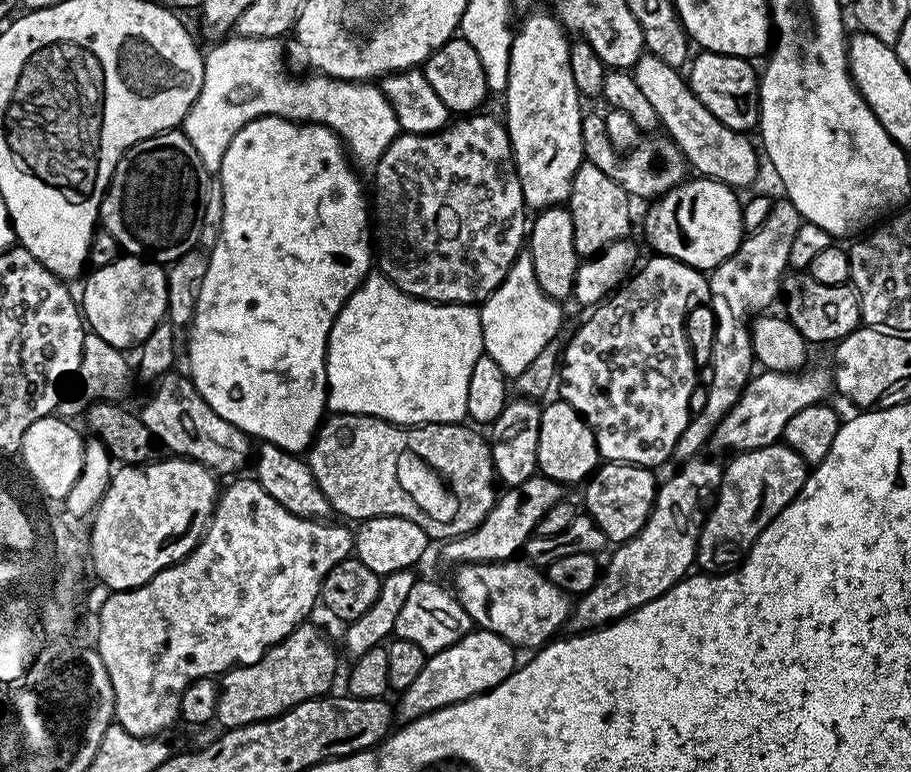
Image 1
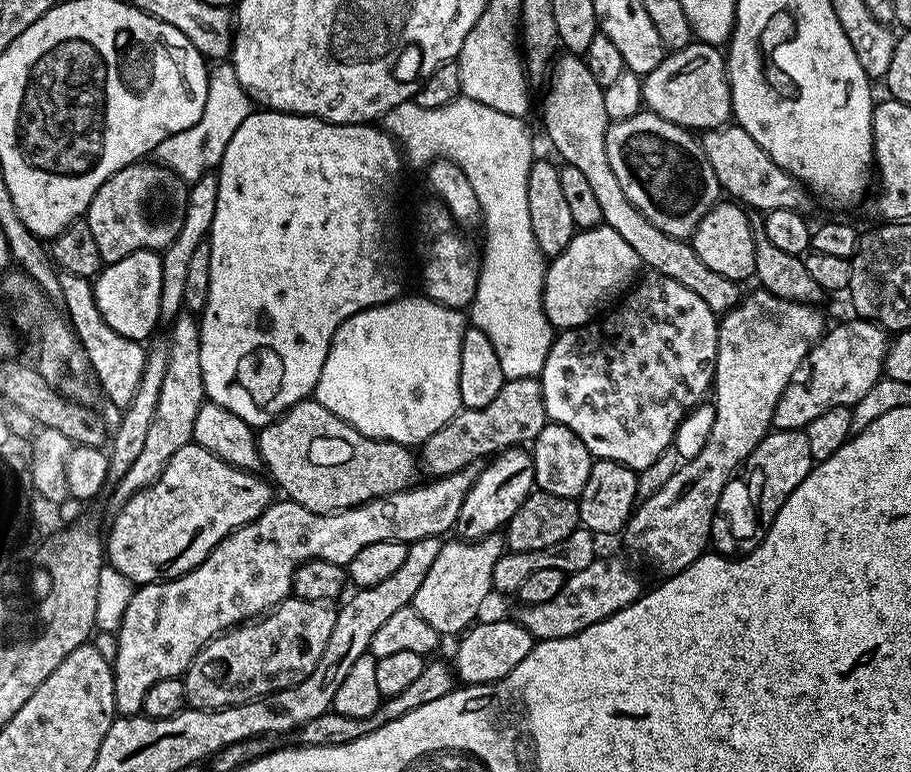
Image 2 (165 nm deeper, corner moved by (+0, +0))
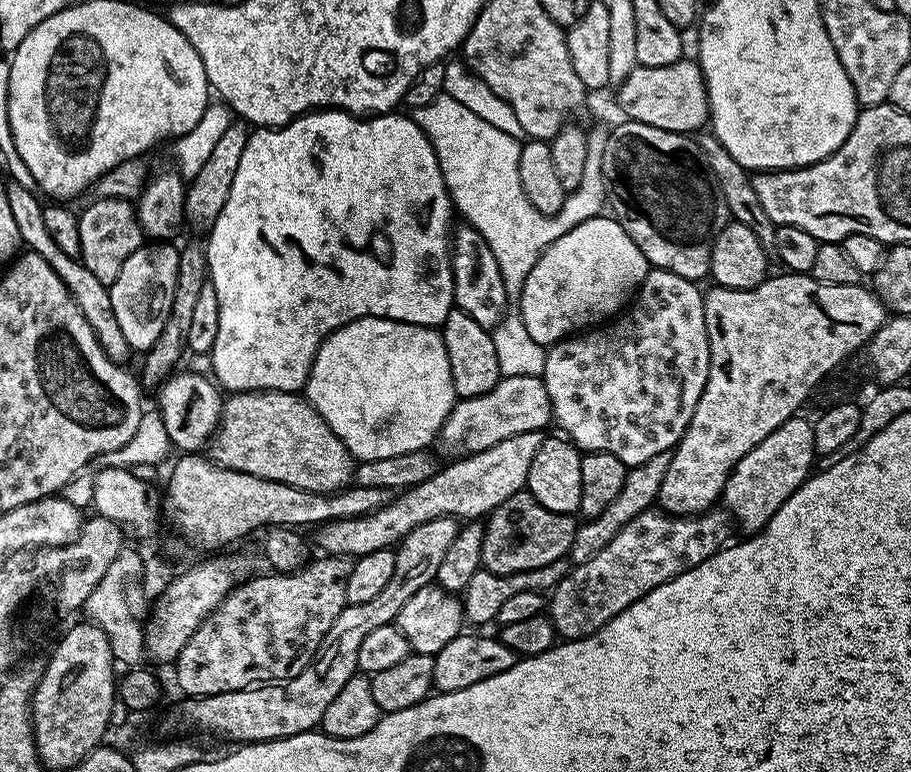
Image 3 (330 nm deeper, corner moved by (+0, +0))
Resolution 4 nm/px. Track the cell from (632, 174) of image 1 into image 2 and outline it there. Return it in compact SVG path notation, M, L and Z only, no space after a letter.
M642 110L638 114L634 114L625 120L617 120L609 123L608 129L606 130L606 158L610 158L610 166L614 170L614 175L618 178L619 185L622 186L622 194L626 194L630 206L634 206L638 209L650 223L656 226L658 230L662 230L662 234L668 234L678 240L688 240L691 238L696 232L698 222L702 222L704 215L718 203L722 196L722 189L718 182L718 174L714 174L714 166L710 166L710 162L706 158L704 145L697 137L695 140L692 136L695 135L693 135L691 131L679 128L674 122L666 122L658 114L654 114L647 110Z

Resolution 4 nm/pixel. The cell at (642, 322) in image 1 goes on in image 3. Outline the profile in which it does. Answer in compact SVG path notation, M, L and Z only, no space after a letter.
M652 268L646 278L640 283L640 290L634 303L627 310L621 311L611 322L603 326L593 327L566 340L559 340L557 344L547 349L548 357L544 367L544 385L546 394L550 394L552 403L552 419L558 425L565 437L571 440L577 448L584 452L605 452L614 454L624 465L641 464L654 458L654 454L671 452L684 437L686 426L698 406L698 398L702 398L702 390L706 386L706 378L710 370L710 346L706 334L706 314L704 313L704 292L693 281L682 278L678 274L670 274L670 270Z

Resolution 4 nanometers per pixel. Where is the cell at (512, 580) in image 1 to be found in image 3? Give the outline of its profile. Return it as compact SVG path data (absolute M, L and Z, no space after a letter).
M649 510L638 514L634 522L626 522L606 550L598 550L590 562L575 565L551 589L546 612L556 627L557 637L581 640L602 630L606 622L650 594L650 590L719 552L730 540L730 516L727 511L716 511L701 512L699 516L670 516L663 510Z

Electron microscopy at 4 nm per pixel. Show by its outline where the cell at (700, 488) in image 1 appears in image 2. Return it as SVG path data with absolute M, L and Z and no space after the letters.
M755 290L743 297L740 303L728 312L723 313L718 320L718 350L716 351L716 375L714 377L714 396L716 392L716 413L712 416L712 429L708 432L708 437L704 440L704 445L693 454L692 457L685 459L681 463L680 469L674 474L674 478L670 478L670 482L666 482L666 486L662 486L662 490L658 490L658 494L650 494L650 498L640 500L636 505L636 510L628 520L628 525L624 527L622 539L624 544L636 556L641 556L646 563L658 571L664 572L665 577L676 576L682 570L686 570L686 566L690 566L700 556L705 555L706 549L710 544L712 535L712 519L716 513L716 504L720 501L720 495L726 485L728 485L730 477L739 469L740 465L748 459L748 455L764 441L772 428L772 419L774 418L774 406L778 406L778 398L782 398L782 394L786 390L786 386L801 371L804 359L808 356L808 350L814 345L820 343L826 331L826 323L824 324L824 316L811 304L799 304L798 302L790 302L786 298L778 298L774 294L763 290Z

